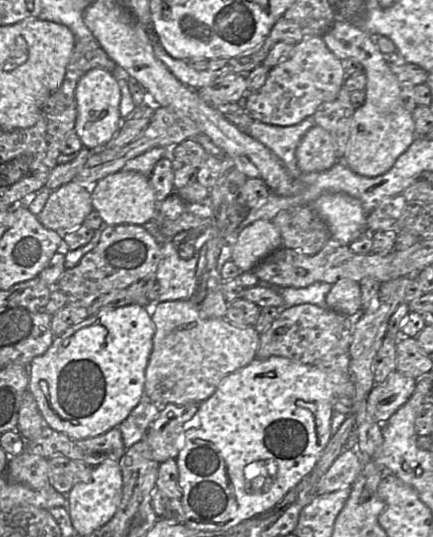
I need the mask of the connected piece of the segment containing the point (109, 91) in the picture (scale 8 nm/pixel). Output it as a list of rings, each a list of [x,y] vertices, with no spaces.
[[[93,68],[78,81],[75,90],[77,118],[75,131],[84,147],[100,150],[118,132],[123,119],[120,115],[121,94],[117,78],[101,68]]]

